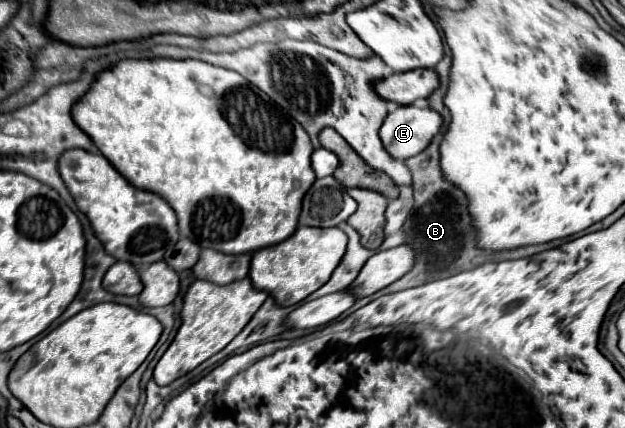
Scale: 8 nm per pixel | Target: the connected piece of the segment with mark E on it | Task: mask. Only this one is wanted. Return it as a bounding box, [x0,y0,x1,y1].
[379,105,441,161]

